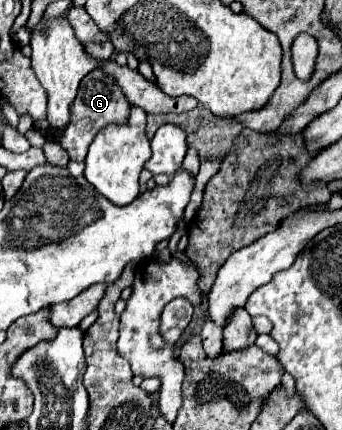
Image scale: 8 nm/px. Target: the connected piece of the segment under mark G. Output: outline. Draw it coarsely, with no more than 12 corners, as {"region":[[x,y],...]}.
{"region":[[97,68],[79,86],[61,144],[83,162],[95,134],[131,104]]}

